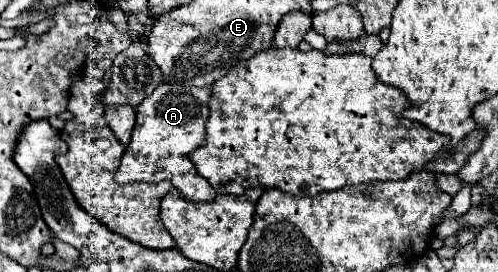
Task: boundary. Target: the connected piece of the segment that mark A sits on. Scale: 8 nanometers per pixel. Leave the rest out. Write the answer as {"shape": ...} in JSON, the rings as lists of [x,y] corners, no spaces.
{"shape":[[[166,83],[166,87],[156,87],[156,91],[136,107],[136,125],[122,155],[120,167],[116,169],[116,181],[156,183],[170,179],[182,197],[190,201],[212,201],[216,191],[190,161],[190,153],[202,147],[206,141],[206,121],[210,115],[208,103],[210,89],[206,87],[182,87],[172,83]]]}

